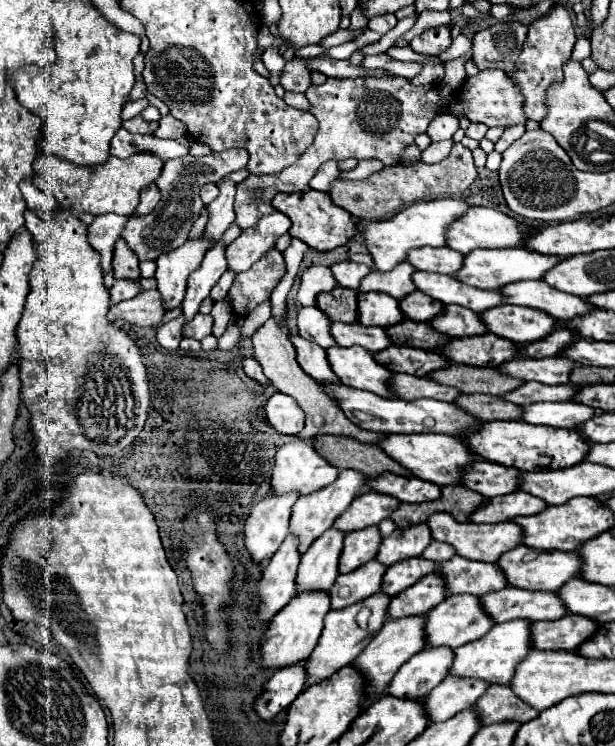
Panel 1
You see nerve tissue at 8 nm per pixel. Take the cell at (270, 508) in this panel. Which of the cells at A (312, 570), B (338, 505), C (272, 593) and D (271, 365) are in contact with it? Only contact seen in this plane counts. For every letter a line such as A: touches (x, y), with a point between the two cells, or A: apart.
A: apart
B: touches (290, 514)
C: touches (277, 549)
D: apart

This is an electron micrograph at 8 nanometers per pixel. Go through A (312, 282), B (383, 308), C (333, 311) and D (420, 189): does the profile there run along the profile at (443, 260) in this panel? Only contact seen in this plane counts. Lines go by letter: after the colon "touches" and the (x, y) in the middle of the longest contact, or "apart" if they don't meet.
A: apart
B: apart
C: apart
D: apart

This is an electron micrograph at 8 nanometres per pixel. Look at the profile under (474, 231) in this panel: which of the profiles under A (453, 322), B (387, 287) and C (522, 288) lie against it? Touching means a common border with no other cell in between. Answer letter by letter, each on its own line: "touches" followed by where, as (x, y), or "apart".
A: apart
B: apart
C: apart

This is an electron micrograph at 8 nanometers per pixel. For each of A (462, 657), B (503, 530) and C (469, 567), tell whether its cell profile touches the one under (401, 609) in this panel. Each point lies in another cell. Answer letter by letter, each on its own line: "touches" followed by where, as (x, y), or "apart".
A: apart
B: apart
C: touches (442, 581)

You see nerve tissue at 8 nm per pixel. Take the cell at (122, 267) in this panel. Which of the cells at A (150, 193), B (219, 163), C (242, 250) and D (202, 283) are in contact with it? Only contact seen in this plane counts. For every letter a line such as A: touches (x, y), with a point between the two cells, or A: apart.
A: apart
B: touches (130, 249)
C: apart
D: apart

